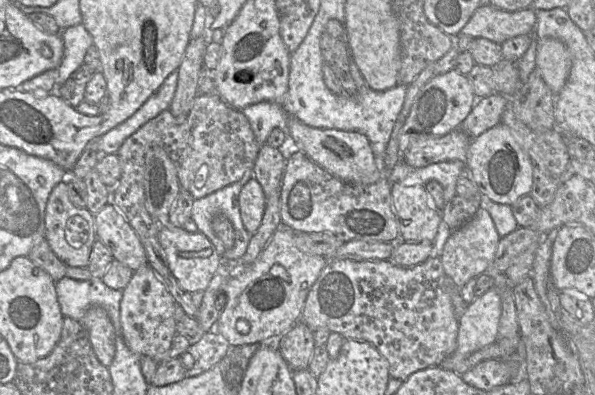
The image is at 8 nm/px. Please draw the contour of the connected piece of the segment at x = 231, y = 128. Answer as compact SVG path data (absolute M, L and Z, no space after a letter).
M198 94L184 122L178 122L169 109L164 110L130 135L116 153L120 160L121 176L118 183L111 189L111 202L137 233L145 249L148 265L162 280L176 303L184 310L187 316L197 318L198 307L194 305L191 293L180 287L169 269L164 250L159 241L159 222L146 209L144 190L145 154L151 146L160 146L164 149L176 168L181 189L188 191L194 199L200 199L239 181L247 170L251 170L254 167L262 145L257 142L250 123L242 110L229 106L218 94Z

